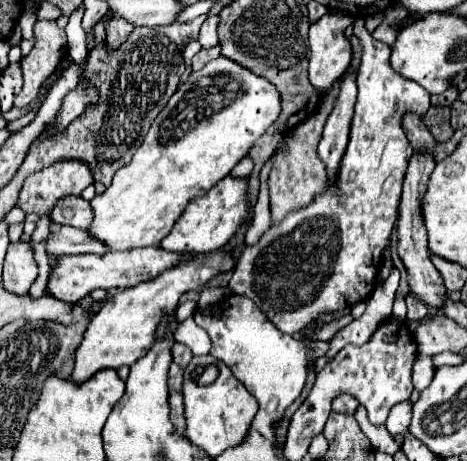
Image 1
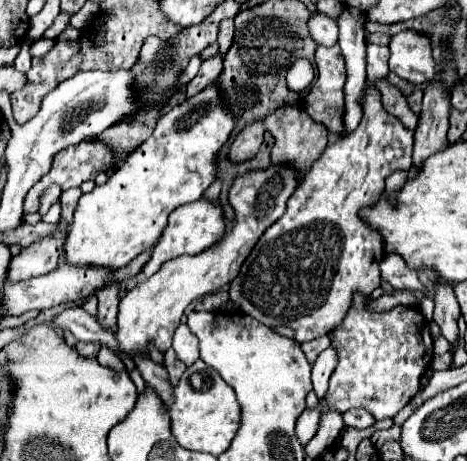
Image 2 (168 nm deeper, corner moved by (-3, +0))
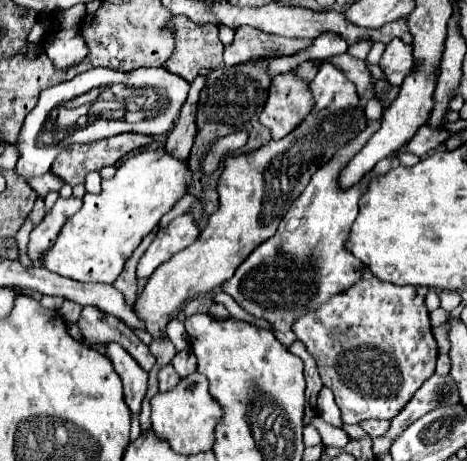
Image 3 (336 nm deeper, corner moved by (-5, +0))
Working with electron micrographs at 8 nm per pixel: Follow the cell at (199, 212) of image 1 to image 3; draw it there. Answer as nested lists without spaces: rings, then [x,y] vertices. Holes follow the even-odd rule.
[[[183,214],[175,218],[169,226],[159,228],[155,240],[151,242],[151,246],[145,250],[137,264],[137,278],[149,278],[157,266],[161,266],[173,254],[193,244],[197,240],[197,234],[199,234],[197,220],[189,214]]]

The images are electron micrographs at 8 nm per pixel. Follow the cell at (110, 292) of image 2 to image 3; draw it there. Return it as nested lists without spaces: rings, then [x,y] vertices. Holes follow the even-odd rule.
[[[137,246],[137,250],[131,254],[131,258],[125,262],[123,266],[123,272],[117,276],[117,280],[113,282],[113,286],[117,286],[117,290],[121,290],[125,294],[125,302],[129,304],[135,304],[137,300],[137,276],[135,276],[135,266],[141,258],[141,254],[145,252],[147,248],[143,246]]]

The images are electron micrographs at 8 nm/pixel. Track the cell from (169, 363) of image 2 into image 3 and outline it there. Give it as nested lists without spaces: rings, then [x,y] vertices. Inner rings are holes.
[[[167,364],[167,366],[163,366],[163,368],[159,370],[157,380],[159,380],[159,392],[167,392],[167,390],[171,390],[171,388],[179,382],[179,374],[175,374],[173,366]]]

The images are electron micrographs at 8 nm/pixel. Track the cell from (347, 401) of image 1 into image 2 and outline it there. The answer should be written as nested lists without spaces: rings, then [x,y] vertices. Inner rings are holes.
[[[347,410],[343,414],[343,420],[345,420],[345,426],[351,426],[351,428],[369,428],[375,418],[367,412],[367,410]]]

